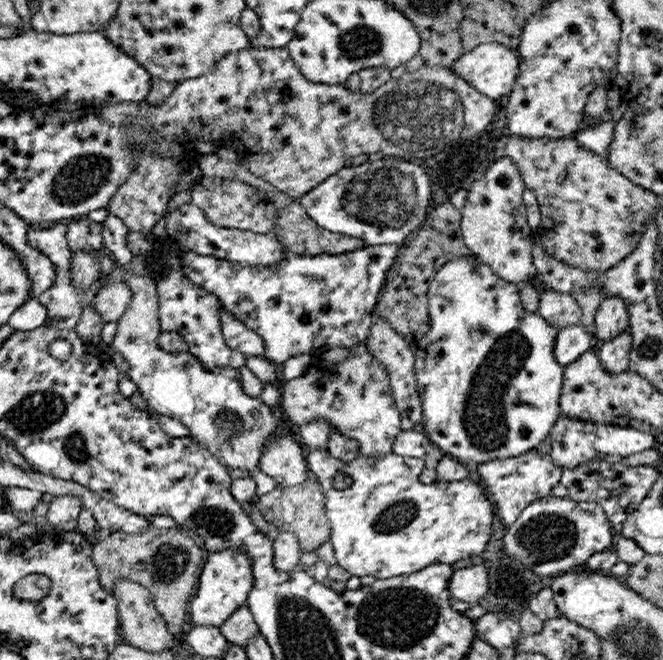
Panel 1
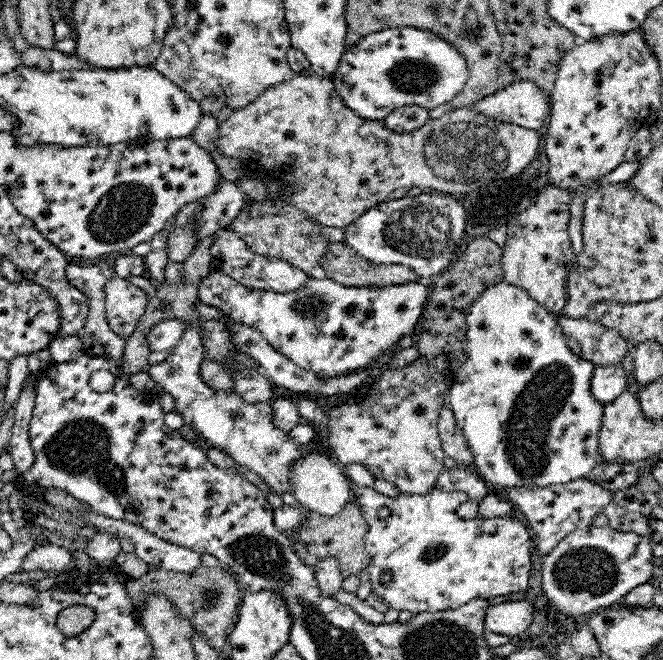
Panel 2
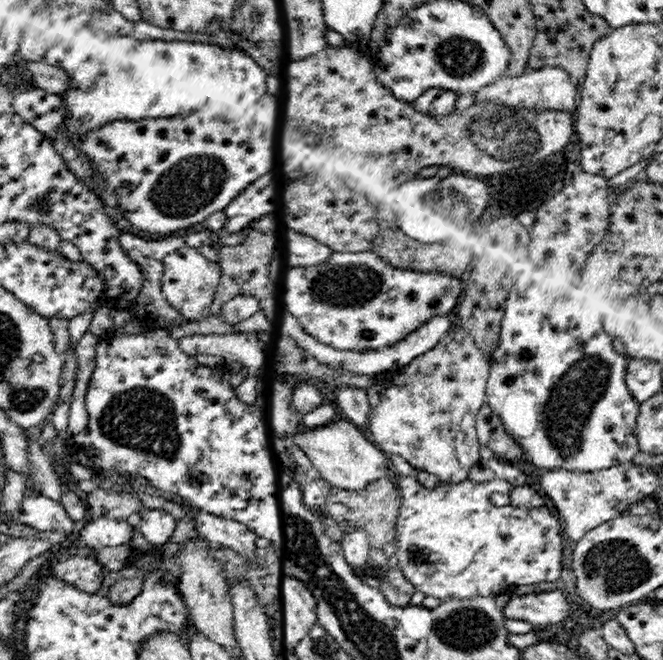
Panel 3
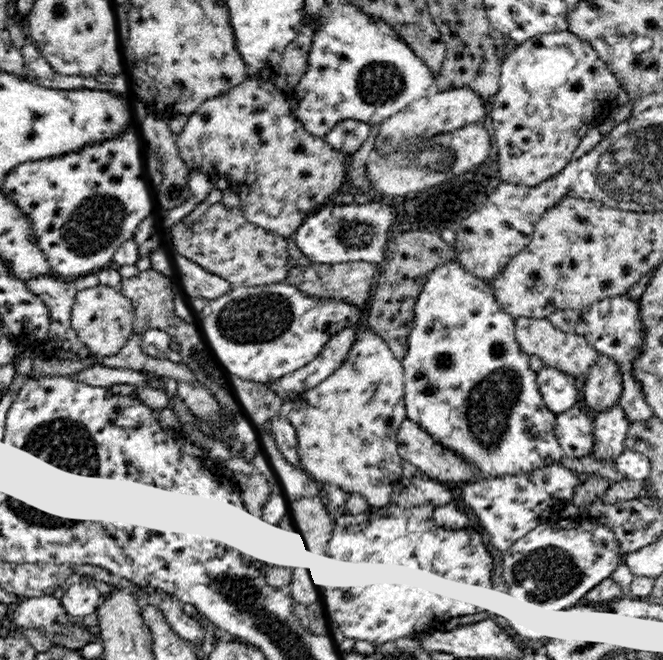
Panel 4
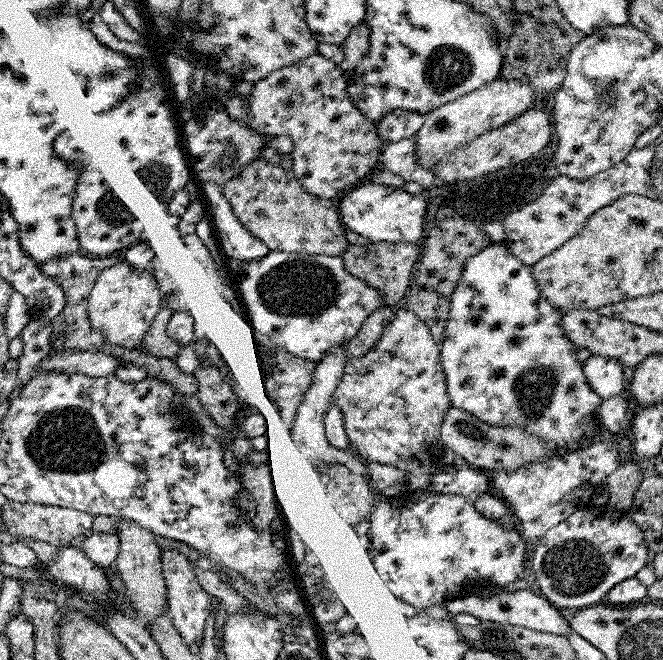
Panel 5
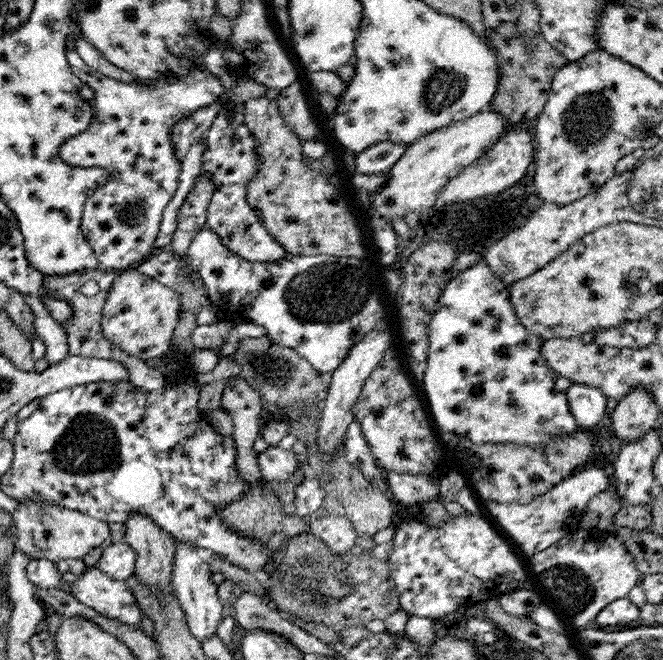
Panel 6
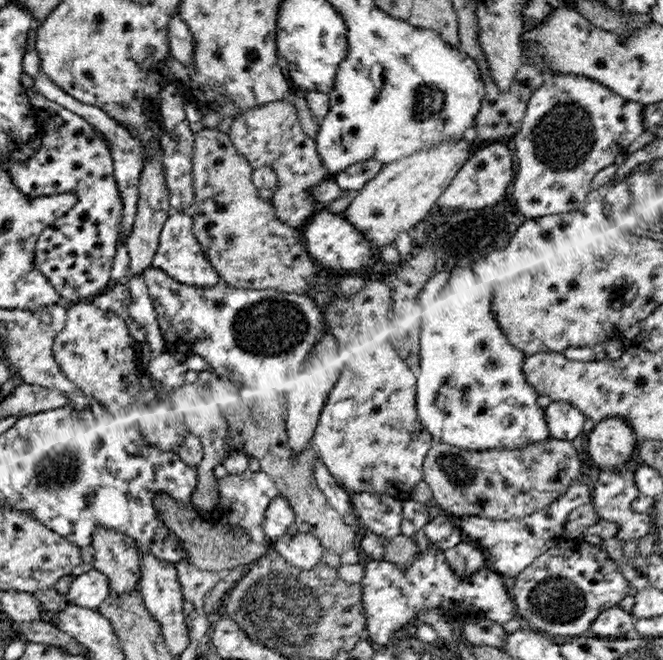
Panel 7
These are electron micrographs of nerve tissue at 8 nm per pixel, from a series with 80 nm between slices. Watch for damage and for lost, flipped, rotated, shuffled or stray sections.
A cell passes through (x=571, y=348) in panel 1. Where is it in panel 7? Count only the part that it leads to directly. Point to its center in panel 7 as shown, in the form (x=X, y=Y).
(x=565, y=422)

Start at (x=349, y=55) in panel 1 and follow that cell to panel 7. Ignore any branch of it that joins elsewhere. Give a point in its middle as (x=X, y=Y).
(x=402, y=90)

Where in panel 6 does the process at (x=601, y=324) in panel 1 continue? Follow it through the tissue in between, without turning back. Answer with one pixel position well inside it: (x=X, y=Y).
(x=637, y=413)

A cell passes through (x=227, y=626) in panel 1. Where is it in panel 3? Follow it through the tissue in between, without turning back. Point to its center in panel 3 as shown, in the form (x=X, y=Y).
(x=323, y=656)

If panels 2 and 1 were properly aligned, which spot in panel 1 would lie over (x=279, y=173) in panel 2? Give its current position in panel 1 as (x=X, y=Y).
(x=238, y=141)

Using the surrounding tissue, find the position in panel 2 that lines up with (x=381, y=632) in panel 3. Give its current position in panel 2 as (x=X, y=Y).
(x=357, y=651)

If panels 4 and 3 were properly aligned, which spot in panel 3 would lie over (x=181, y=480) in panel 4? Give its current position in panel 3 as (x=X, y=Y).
(x=259, y=454)

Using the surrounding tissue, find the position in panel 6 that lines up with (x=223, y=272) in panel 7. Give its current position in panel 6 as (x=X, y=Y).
(x=276, y=239)

